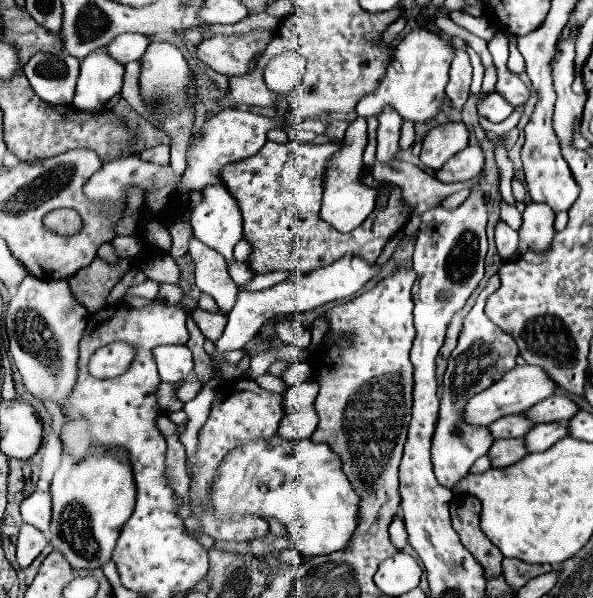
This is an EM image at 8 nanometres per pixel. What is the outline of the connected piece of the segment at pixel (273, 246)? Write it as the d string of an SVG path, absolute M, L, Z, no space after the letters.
M267 140L255 156L221 168L221 182L237 200L243 214L243 238L251 244L249 268L255 274L277 270L301 274L311 268L327 266L345 254L359 254L365 260L375 262L391 236L395 236L411 218L411 208L399 200L399 186L377 182L363 172L359 178L377 190L377 198L383 188L389 190L385 208L379 208L377 200L377 208L371 216L349 234L341 234L321 220L319 208L323 200L323 176L331 156L335 156L335 150L339 150L337 142L303 144L287 140L285 144L277 144Z

